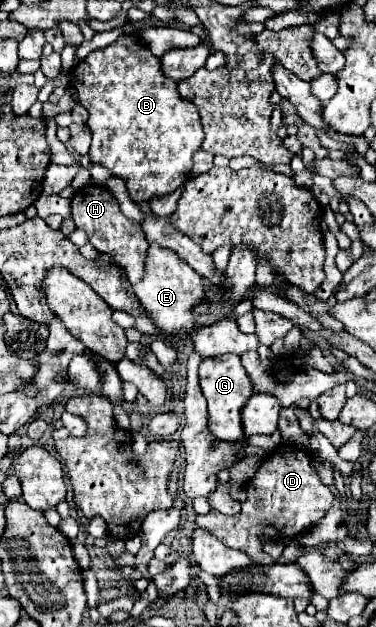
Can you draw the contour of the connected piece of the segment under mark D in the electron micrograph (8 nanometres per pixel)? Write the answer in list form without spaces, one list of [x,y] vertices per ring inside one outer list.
[[[279,450],[269,454],[255,476],[245,484],[247,498],[241,502],[241,512],[225,516],[217,510],[197,516],[197,526],[207,528],[225,546],[245,552],[255,564],[273,564],[273,558],[263,550],[265,542],[287,542],[305,530],[311,530],[333,506],[333,492],[321,482],[315,468],[313,454],[309,450],[297,450],[297,458],[281,454]]]

